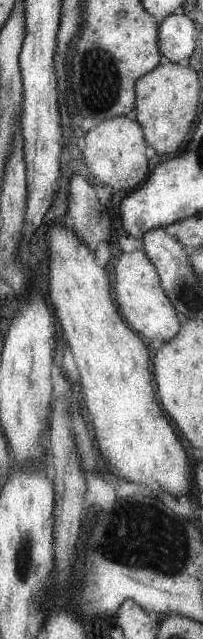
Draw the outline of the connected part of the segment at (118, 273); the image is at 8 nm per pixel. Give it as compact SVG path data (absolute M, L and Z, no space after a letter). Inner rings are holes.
M143 250L122 253L117 260L117 266L112 268L112 273L116 302L120 305L125 322L137 334L145 335L147 340L169 342L180 333L177 312L161 287L155 264Z

